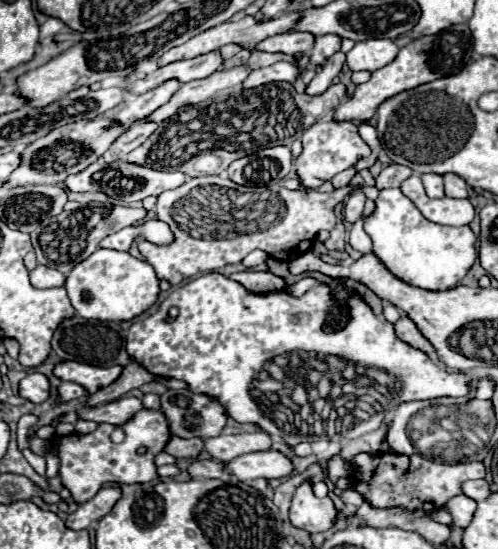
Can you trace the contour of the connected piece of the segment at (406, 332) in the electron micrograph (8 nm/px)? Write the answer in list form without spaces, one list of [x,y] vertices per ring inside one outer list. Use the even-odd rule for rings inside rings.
[[[401,316],[401,318],[395,322],[395,334],[397,334],[403,342],[407,342],[409,346],[423,350],[431,360],[437,360],[437,352],[435,352],[435,348],[431,346],[431,342],[417,330],[417,326],[415,326],[407,316]]]

